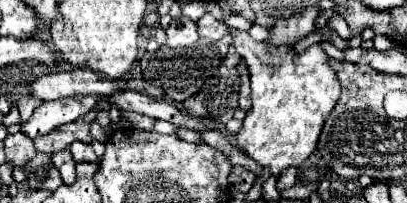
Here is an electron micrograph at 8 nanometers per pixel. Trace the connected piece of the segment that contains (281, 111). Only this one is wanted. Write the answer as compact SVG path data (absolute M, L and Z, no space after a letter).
M231 29L231 33L235 33L237 53L243 55L249 67L253 99L253 109L237 135L237 145L261 167L271 167L273 175L281 175L287 167L299 167L315 151L323 123L341 95L339 79L329 65L327 53L319 45L295 53L289 47L269 49L265 47L269 45L267 41L255 41L239 29Z

